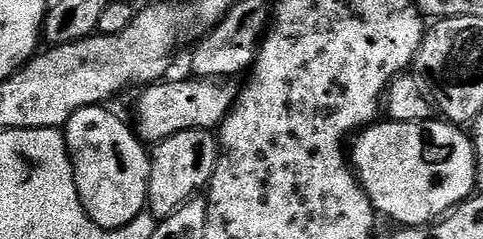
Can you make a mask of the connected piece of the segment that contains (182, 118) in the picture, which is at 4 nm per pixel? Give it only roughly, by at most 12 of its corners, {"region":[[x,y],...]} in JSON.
{"region":[[163,79],[141,90],[132,128],[159,145],[217,130],[240,92],[233,80]]}

